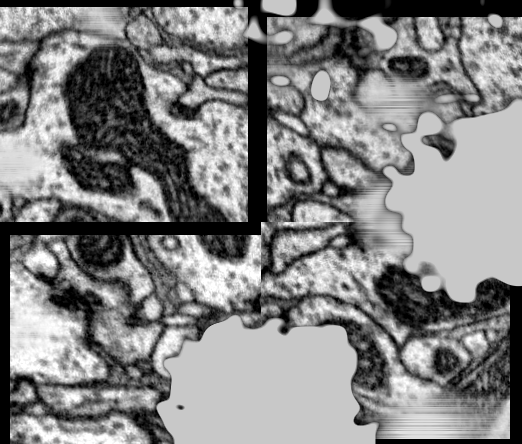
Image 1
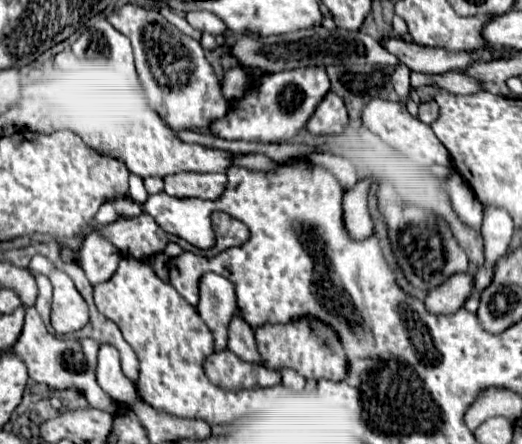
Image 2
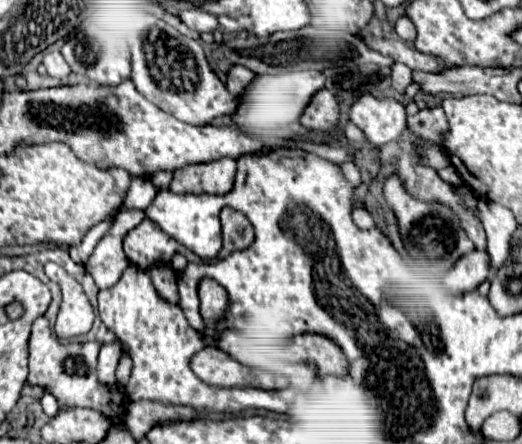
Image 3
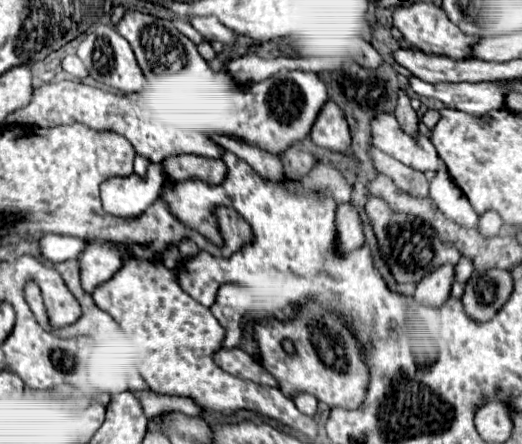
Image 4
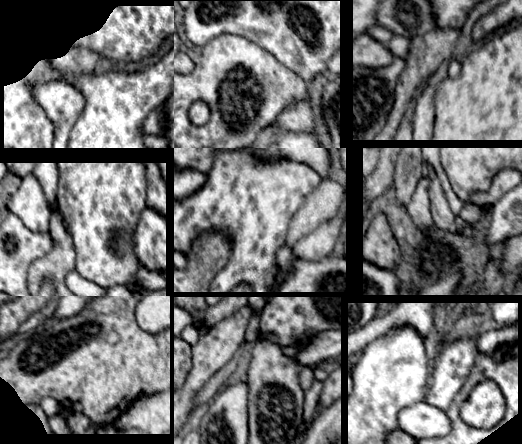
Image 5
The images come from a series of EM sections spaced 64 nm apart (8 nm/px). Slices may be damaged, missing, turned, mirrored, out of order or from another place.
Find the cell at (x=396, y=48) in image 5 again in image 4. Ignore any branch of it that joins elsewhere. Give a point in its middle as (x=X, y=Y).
(x=464, y=269)

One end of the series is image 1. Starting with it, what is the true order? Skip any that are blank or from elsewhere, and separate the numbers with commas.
1, 3, 2, 4, 5

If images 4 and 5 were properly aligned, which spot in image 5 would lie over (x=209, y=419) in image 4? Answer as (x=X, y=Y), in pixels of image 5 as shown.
(x=97, y=81)

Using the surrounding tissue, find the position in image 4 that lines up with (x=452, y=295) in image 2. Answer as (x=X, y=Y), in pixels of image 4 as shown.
(x=442, y=280)

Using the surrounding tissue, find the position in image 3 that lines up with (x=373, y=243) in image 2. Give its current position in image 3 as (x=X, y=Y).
(x=376, y=238)

